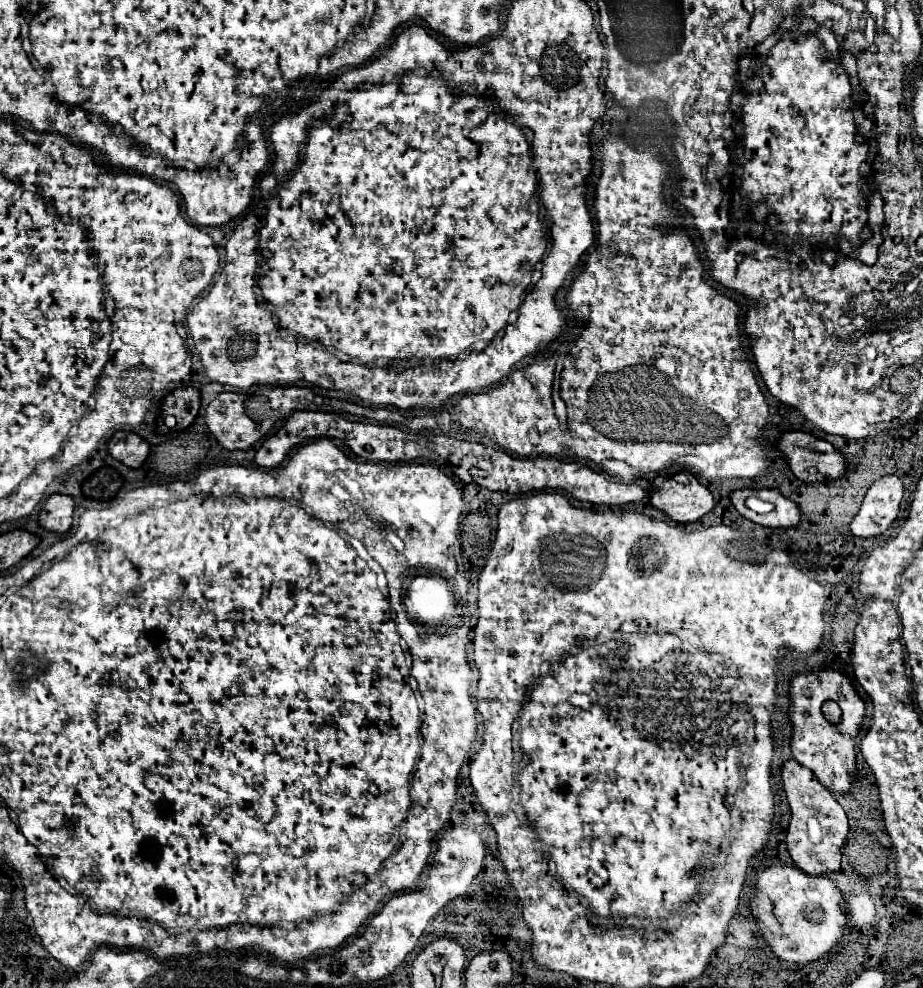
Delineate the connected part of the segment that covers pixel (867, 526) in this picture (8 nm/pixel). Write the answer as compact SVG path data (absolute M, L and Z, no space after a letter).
M885 475L877 479L869 487L859 513L851 521L851 533L857 537L877 537L887 531L899 513L901 499L903 483L897 475Z

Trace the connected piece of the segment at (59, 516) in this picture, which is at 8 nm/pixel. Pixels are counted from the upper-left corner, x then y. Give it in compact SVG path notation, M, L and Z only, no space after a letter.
M51 495L39 513L39 525L47 531L65 533L73 525L75 499L71 495Z

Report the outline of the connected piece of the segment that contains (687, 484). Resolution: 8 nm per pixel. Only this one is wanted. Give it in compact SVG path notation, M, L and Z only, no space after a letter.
M689 471L659 475L655 479L655 491L651 491L649 501L653 507L661 509L679 523L699 521L715 507L711 491Z

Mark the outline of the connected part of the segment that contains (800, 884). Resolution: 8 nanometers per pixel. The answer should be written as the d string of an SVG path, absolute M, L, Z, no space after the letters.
M777 865L777 867L769 867L757 875L757 893L751 899L751 907L753 907L753 915L759 921L763 937L767 939L767 943L775 951L775 955L783 957L785 961L803 965L803 963L811 963L819 957L825 957L839 943L839 939L847 933L847 913L843 909L843 901L845 901L845 895L837 887L837 883L833 879L829 879L827 875L811 877L797 867Z

